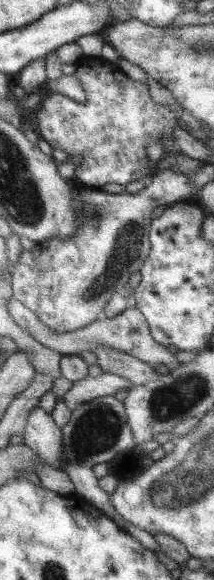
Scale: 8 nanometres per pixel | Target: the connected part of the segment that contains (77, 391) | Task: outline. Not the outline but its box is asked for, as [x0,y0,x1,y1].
[59,371,133,411]

